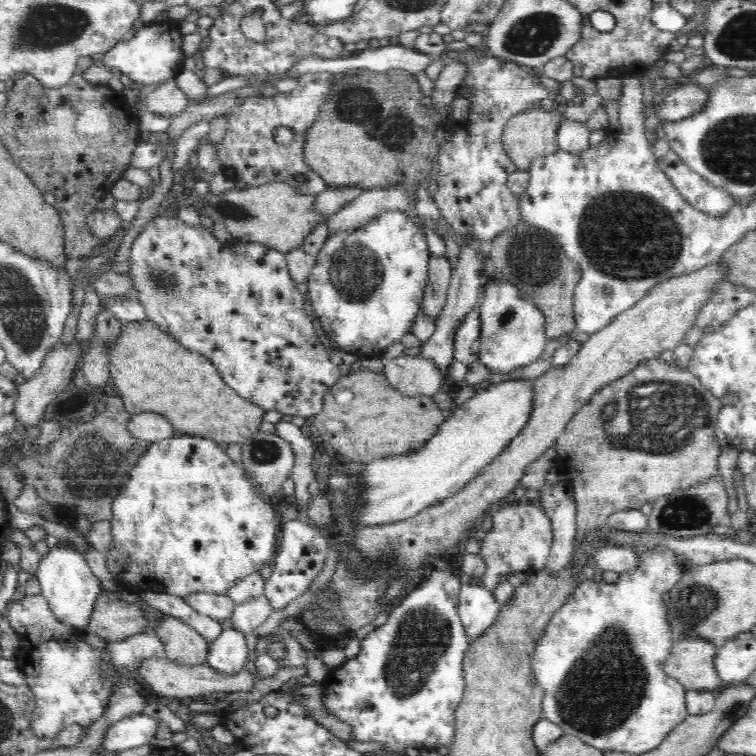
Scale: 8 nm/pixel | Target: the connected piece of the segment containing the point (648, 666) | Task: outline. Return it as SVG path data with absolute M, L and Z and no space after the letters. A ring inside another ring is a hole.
M656 549L638 552L638 566L619 573L616 583L610 585L602 581L600 583L595 583L594 581L581 583L572 592L569 600L554 612L554 616L550 618L550 622L544 628L542 639L536 642L536 650L532 654L532 670L534 670L534 678L544 688L544 700L542 700L544 716L550 722L560 726L564 735L579 738L584 743L603 751L628 752L639 755L653 751L657 746L660 746L660 743L670 735L670 732L673 732L674 728L678 727L678 724L689 715L685 703L685 692L687 690L676 679L670 678L663 669L665 660L670 656L673 647L672 636L674 636L670 626L662 626L662 624L668 624L668 620L666 620L665 594L670 592L682 580L681 576L684 572L686 570L679 568L675 553L670 550Z

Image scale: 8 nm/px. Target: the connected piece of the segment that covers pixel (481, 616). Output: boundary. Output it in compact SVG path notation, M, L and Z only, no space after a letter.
M464 579L457 610L469 644L480 638L496 622L501 609L492 591L474 585Z

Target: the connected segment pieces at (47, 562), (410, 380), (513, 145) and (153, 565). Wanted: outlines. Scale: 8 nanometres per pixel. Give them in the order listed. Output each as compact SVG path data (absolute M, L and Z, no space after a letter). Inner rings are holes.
M58 543L41 558L36 576L42 589L41 596L46 599L54 616L65 625L85 632L86 624L94 612L94 605L102 589L100 581L88 566L86 557L73 545Z
M402 354L379 365L387 381L402 394L432 397L442 390L444 374L433 360L421 354Z
M531 108L514 116L506 123L502 134L502 144L517 169L527 170L527 168L530 168L532 160L538 158L538 156L541 157L558 152L560 148L556 140L556 132L558 132L558 126L565 120L565 116L562 113L559 108L551 112Z
M175 434L170 438L152 442L148 451L131 471L128 485L112 505L113 518L109 522L111 523L112 535L114 535L114 542L112 542L108 553L104 553L104 555L106 555L108 571L114 575L114 578L117 578L123 592L128 591L132 594L164 592L181 600L186 600L186 596L192 592L208 592L209 594L224 594L226 596L228 590L234 586L234 582L238 582L240 578L246 578L246 575L254 571L259 571L263 564L272 563L272 556L276 550L276 530L278 530L275 516L275 512L277 512L276 502L263 500L258 489L248 481L248 477L246 477L240 464L234 463L225 452L224 446L216 444L214 441L194 435Z

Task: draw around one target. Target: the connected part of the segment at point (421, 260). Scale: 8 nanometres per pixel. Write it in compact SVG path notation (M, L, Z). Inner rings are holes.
M384 211L363 227L330 233L321 252L315 256L315 264L306 280L309 310L315 312L326 336L340 349L356 354L363 362L379 360L388 346L398 344L404 334L412 332L423 302L431 256L426 235L405 211Z

